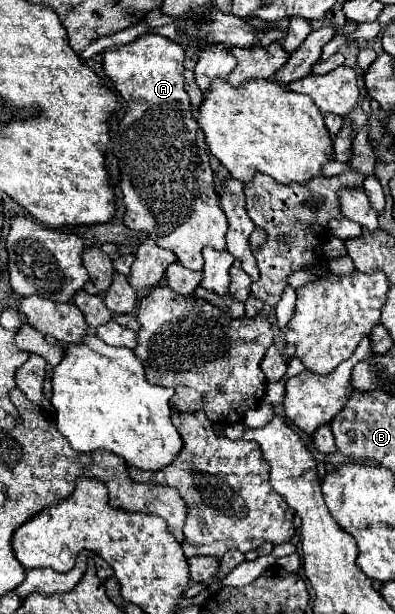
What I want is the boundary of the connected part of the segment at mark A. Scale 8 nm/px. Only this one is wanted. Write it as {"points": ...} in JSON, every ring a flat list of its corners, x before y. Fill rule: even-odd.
{"points":[[146,33,146,35,140,35,134,43,128,43,124,47,120,47,118,51,106,51,104,53,104,61,102,61,102,69,104,69,104,75,112,81,114,89,122,95,122,99,126,101,126,111,124,111,124,119,118,123,118,131,116,131,116,137,114,137,114,157,118,159,118,167,120,167,120,191,124,195,124,207,126,207,126,215,124,215,124,225,132,231,142,231,146,233,150,239,154,239,162,249,170,249,178,261,186,267,186,269,192,269,192,271,200,271,202,269,202,247,210,245,214,249,224,249,226,247,226,229,228,229,228,221,226,221,226,215,224,211,220,209,220,197,218,193,214,191,214,173,210,169,210,159,206,155,208,147,206,147,206,141,204,141,204,135,196,135,198,133,198,123,196,119,192,117,192,109,190,109,190,97,186,95,184,91,184,77,182,77,182,71,184,71,184,49,166,39,166,37,160,37,156,33]]}

